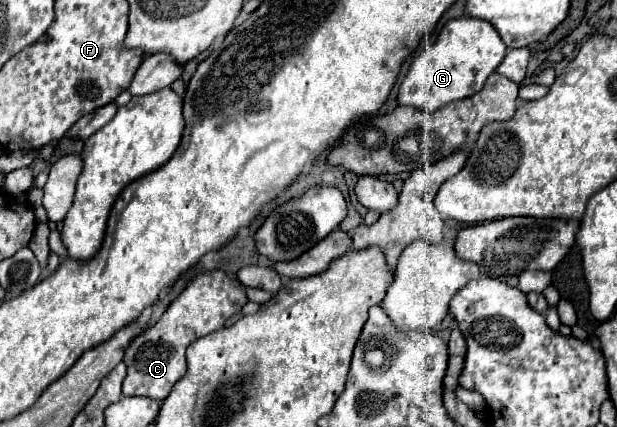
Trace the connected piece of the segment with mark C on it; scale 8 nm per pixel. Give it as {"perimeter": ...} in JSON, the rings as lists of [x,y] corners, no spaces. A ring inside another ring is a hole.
{"perimeter":[[[211,270],[205,274],[197,274],[185,290],[169,304],[161,320],[137,336],[125,354],[127,376],[123,380],[125,396],[145,396],[153,400],[165,400],[173,388],[173,384],[185,376],[185,350],[197,338],[203,338],[211,332],[223,328],[225,320],[233,314],[241,312],[243,304],[247,304],[247,296],[243,292],[243,284],[231,280],[221,270]]]}

